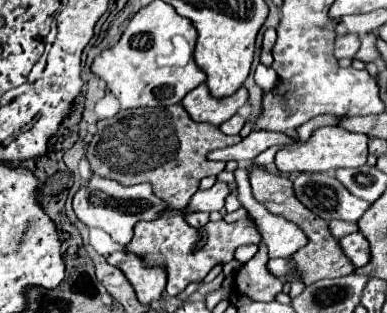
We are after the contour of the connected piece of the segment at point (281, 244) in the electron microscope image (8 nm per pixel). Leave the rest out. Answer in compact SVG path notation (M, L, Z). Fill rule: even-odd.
M237 169L235 179L239 185L239 199L247 213L255 217L263 243L269 247L269 257L291 257L295 251L307 245L307 235L301 231L299 225L287 221L281 215L269 213L261 203L253 199L247 171Z

